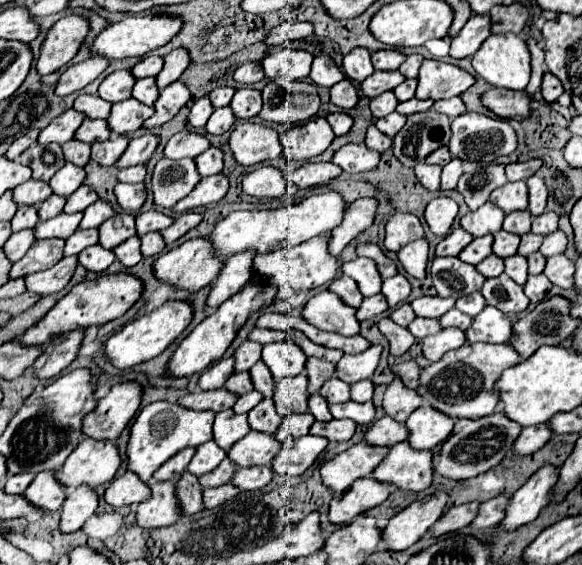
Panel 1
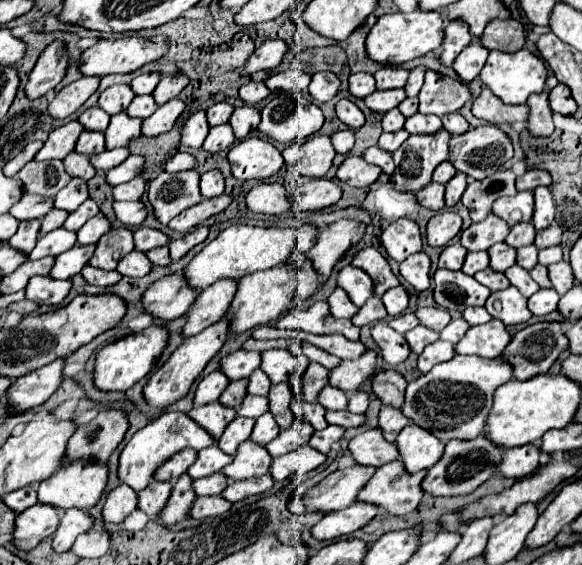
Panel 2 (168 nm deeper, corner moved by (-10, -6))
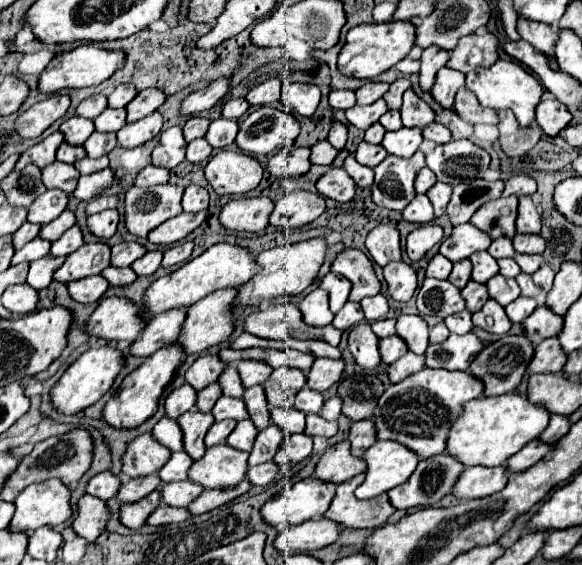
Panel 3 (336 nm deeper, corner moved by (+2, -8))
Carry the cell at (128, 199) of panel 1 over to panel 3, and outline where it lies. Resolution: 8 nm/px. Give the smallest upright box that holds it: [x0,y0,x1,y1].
[88,209,120,239]

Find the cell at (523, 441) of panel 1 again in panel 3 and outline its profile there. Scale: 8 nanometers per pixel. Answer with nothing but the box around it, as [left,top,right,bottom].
[452,465,510,499]

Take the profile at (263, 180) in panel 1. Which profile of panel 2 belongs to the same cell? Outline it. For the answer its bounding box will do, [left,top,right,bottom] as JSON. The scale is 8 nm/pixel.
[246,183,292,215]

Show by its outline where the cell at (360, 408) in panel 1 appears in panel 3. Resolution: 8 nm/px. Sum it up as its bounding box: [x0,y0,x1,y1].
[306,415,338,437]

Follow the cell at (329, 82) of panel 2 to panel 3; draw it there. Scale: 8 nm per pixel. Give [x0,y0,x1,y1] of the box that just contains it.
[282,83,320,117]

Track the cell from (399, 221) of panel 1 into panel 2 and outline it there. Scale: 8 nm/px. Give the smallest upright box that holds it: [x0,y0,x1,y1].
[380,219,422,263]

